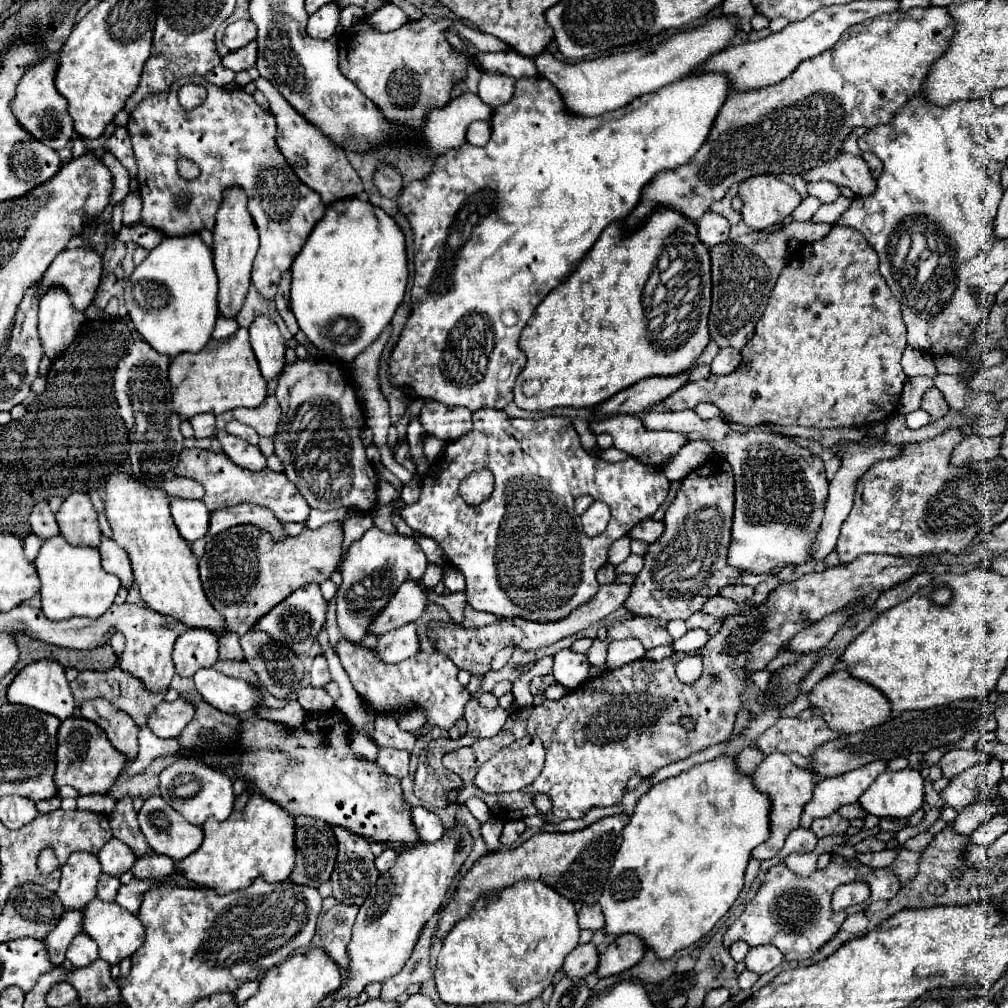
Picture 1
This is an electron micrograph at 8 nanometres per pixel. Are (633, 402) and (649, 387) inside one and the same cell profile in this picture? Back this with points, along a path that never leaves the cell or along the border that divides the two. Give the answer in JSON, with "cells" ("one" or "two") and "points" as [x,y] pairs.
{"cells":"one","points":[[644,396]]}

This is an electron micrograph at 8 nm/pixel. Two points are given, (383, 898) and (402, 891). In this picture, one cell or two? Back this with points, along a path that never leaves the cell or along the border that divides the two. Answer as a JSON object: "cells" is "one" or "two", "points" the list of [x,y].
{"cells":"one","points":[[389,893]]}

